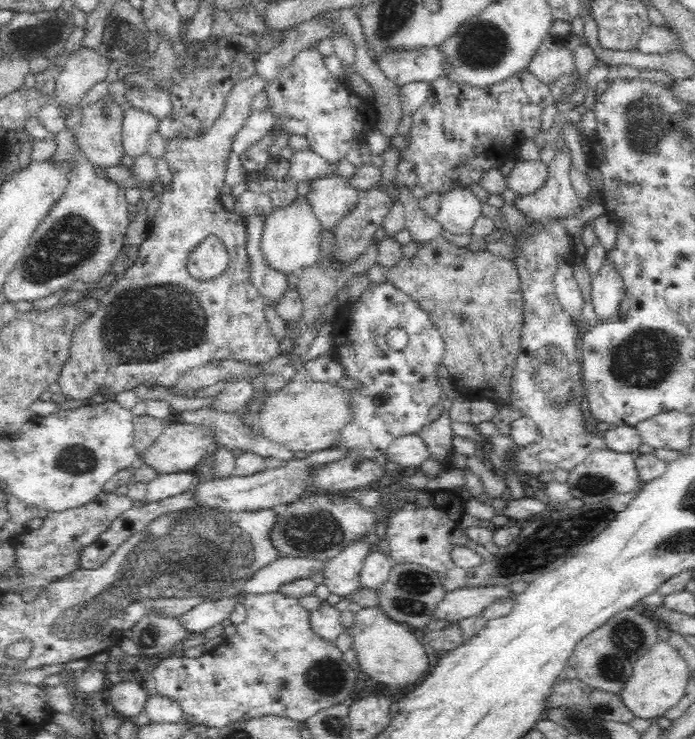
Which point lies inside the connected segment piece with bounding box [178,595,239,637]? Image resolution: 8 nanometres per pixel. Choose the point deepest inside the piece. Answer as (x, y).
(209, 613)

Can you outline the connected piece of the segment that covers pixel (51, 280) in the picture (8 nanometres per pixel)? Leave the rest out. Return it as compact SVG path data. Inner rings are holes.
M60 130L54 139L57 148L50 160L57 164L71 160L75 166L68 174L66 188L44 216L30 245L6 278L2 292L8 302L33 302L46 298L76 281L86 284L98 282L115 263L131 222L127 210L129 203L124 197L125 188L98 174L95 165L78 150L73 131Z

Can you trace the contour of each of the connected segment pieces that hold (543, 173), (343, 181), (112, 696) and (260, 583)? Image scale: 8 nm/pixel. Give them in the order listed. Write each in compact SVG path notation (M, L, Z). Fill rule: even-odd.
M542 160L516 161L511 173L505 177L507 188L519 195L529 195L541 189L549 180L548 165Z
M330 174L310 181L306 197L322 229L332 231L339 219L347 214L348 207L354 207L358 191L348 185L348 178Z
M122 681L110 686L106 693L111 707L116 709L121 720L130 721L145 712L148 695L141 682Z
M278 557L260 568L246 582L243 594L276 592L283 584L320 573L324 563L300 557Z

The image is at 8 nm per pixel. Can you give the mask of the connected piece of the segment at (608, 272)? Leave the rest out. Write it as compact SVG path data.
M606 258L601 270L592 277L592 301L598 319L606 321L618 312L620 302L625 298L626 286L614 260Z

